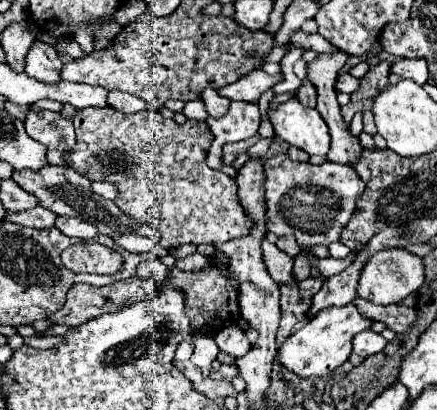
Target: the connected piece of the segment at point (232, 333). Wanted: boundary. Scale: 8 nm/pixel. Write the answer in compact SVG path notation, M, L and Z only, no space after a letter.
M236 324L234 326L220 328L216 332L216 338L214 340L216 340L216 344L218 344L218 348L222 352L226 352L226 354L230 354L234 358L244 356L252 348L250 342L248 342L248 338L246 338L246 334Z

